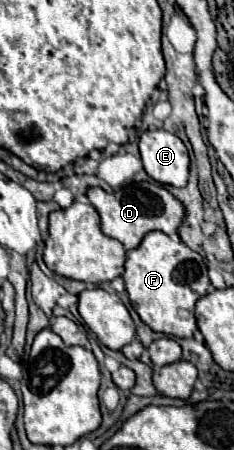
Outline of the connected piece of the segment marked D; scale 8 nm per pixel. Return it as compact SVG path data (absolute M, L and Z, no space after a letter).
M152 179L130 185L116 193L106 193L100 187L92 187L92 189L88 189L86 195L88 195L90 203L96 207L96 211L100 213L102 233L112 239L118 239L126 249L138 247L140 241L144 239L144 235L150 231L162 231L166 235L178 233L178 229L186 217L186 207L164 185L160 185Z

